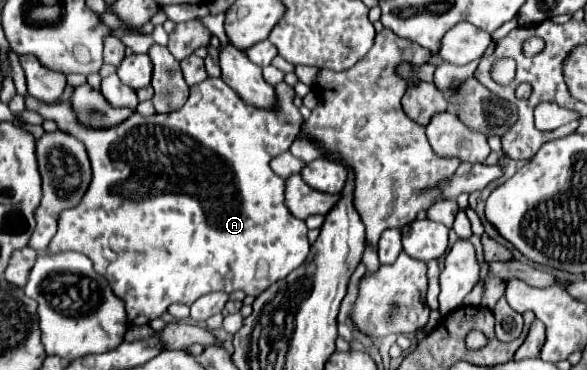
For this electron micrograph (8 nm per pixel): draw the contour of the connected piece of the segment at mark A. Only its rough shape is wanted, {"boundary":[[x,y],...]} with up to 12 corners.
{"boundary":[[221,78],[85,142],[49,252],[145,326],[259,296],[309,254],[269,168],[303,124]]}

